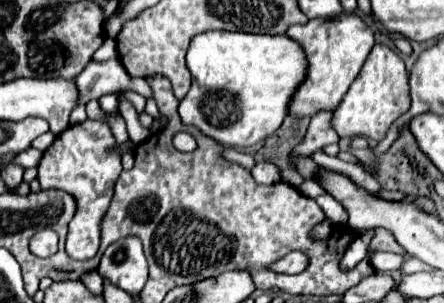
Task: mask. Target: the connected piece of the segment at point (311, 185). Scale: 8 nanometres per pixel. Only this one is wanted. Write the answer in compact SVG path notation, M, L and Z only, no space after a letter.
M304 181L304 183L298 187L298 191L300 191L302 195L306 195L306 197L318 197L318 195L324 193L324 189L322 189L320 185L316 185L316 181Z

